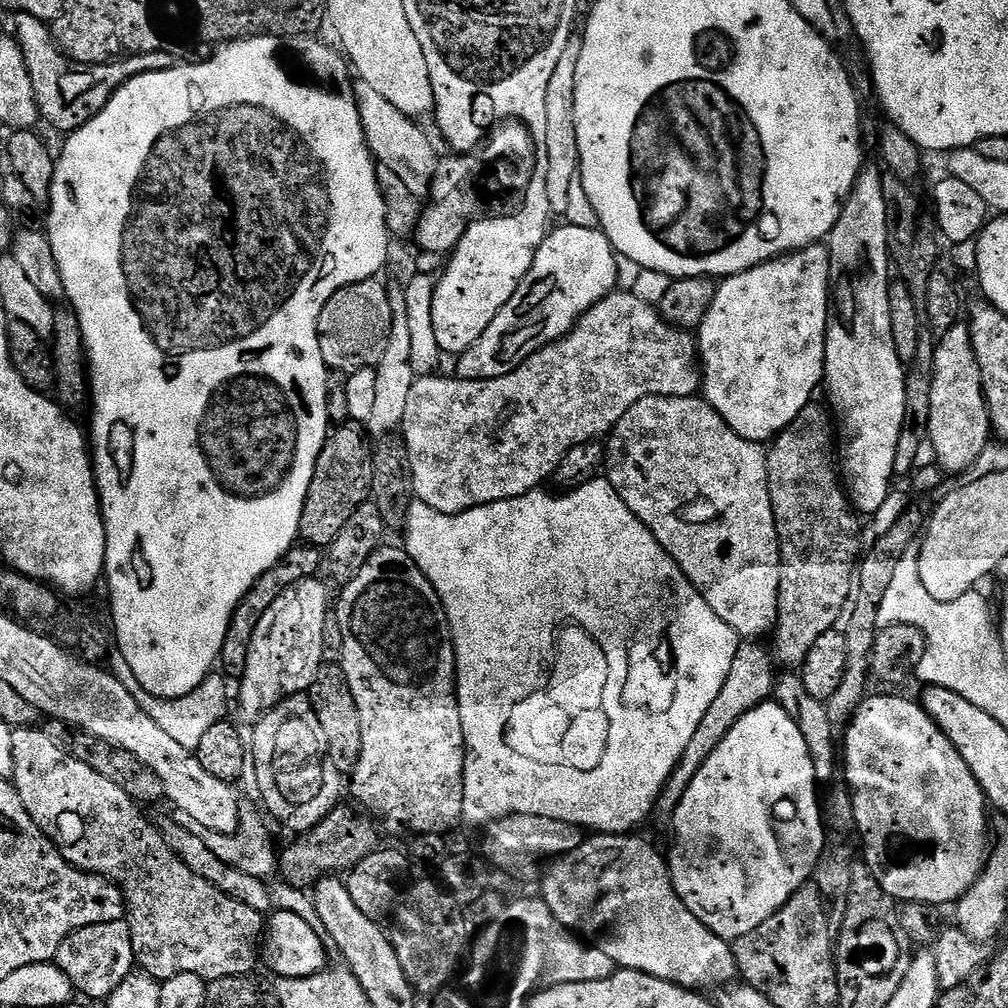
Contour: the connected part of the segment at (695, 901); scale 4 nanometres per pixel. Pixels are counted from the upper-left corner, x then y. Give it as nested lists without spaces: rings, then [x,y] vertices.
[[[765,702],[746,713],[734,726],[734,730],[730,730],[730,734],[726,734],[726,738],[722,738],[722,742],[718,742],[714,754],[710,754],[710,758],[706,758],[706,762],[702,766],[702,770],[698,770],[694,782],[690,782],[682,802],[676,811],[671,813],[670,820],[672,820],[673,830],[676,831],[676,841],[672,844],[672,856],[667,857],[667,862],[674,882],[674,890],[682,898],[682,902],[686,902],[688,909],[707,928],[714,930],[714,934],[718,934],[723,940],[735,942],[741,936],[750,934],[750,930],[758,930],[758,926],[762,926],[762,922],[766,922],[766,918],[773,916],[802,885],[813,879],[814,873],[821,863],[826,839],[825,809],[822,807],[822,800],[820,802],[820,791],[822,788],[816,779],[816,764],[812,761],[810,746],[806,744],[802,730],[796,725],[791,714],[775,702]]]

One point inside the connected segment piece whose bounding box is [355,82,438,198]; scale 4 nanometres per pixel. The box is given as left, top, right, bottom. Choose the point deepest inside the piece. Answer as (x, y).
(396, 141)

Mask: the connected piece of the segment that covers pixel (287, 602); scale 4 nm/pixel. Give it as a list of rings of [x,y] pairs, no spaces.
[[[320,578],[303,580],[284,589],[284,593],[262,614],[258,630],[250,642],[248,662],[244,665],[240,688],[238,684],[238,704],[252,716],[260,716],[267,708],[276,708],[287,696],[307,693],[322,675],[320,667],[324,664],[324,635],[328,632],[328,588]]]

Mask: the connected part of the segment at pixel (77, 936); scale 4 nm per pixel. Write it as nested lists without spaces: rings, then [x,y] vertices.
[[[115,920],[91,924],[77,932],[71,932],[66,942],[62,942],[55,963],[72,979],[77,993],[85,992],[92,1000],[107,1001],[114,994],[114,990],[118,990],[118,986],[122,986],[122,982],[126,982],[126,978],[133,975],[138,964],[131,923]]]

